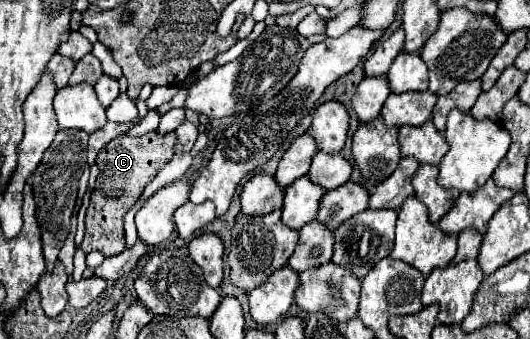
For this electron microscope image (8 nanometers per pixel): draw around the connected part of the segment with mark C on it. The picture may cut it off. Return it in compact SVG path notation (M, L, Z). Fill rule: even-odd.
M150 131L142 137L118 135L116 139L112 139L102 147L96 159L100 173L96 177L96 185L90 195L90 207L86 213L86 235L80 245L82 251L86 253L100 251L102 255L112 257L126 249L124 215L138 201L144 187L156 177L162 165L172 159L176 143L178 137L174 131L166 135L160 135L158 131Z

